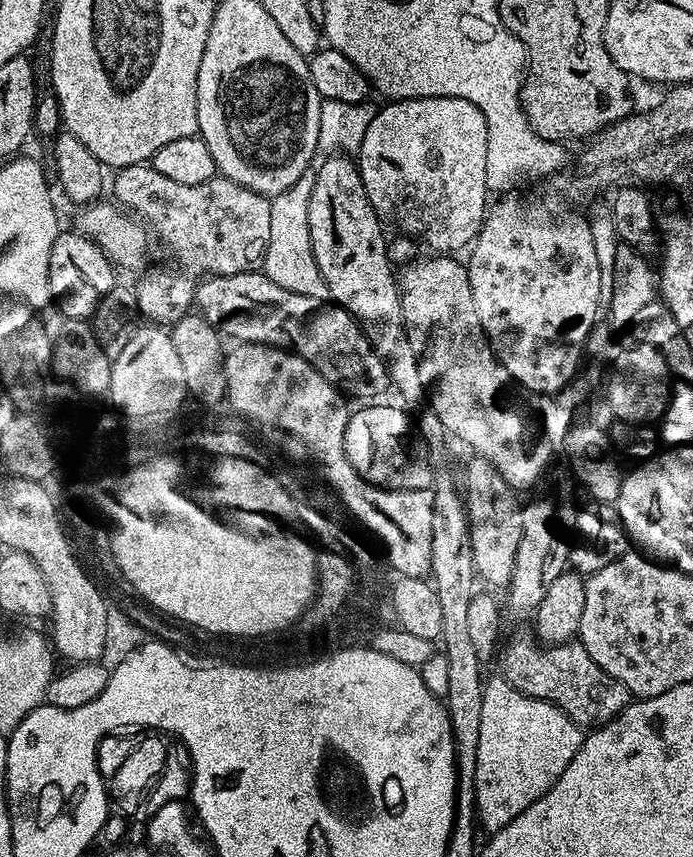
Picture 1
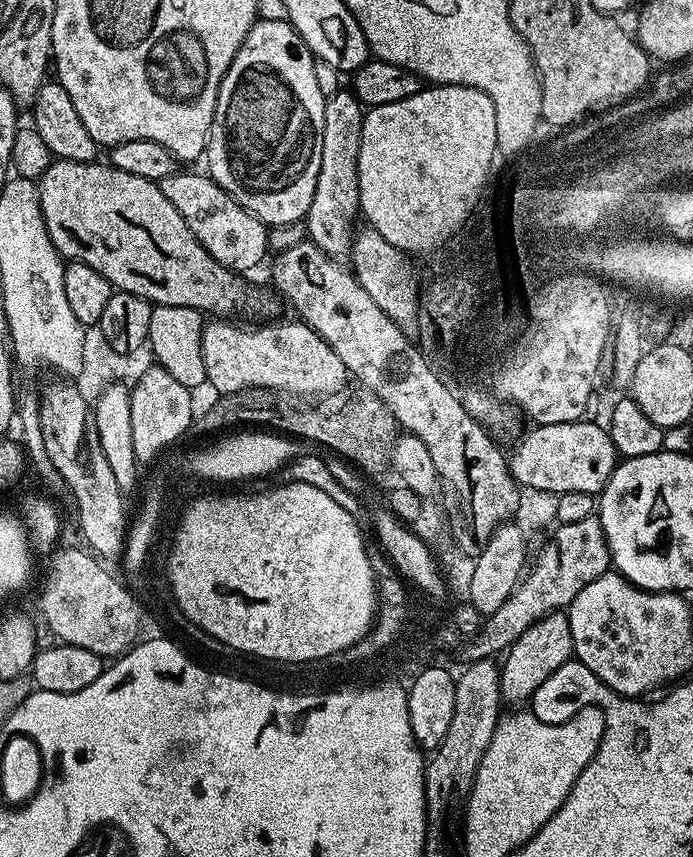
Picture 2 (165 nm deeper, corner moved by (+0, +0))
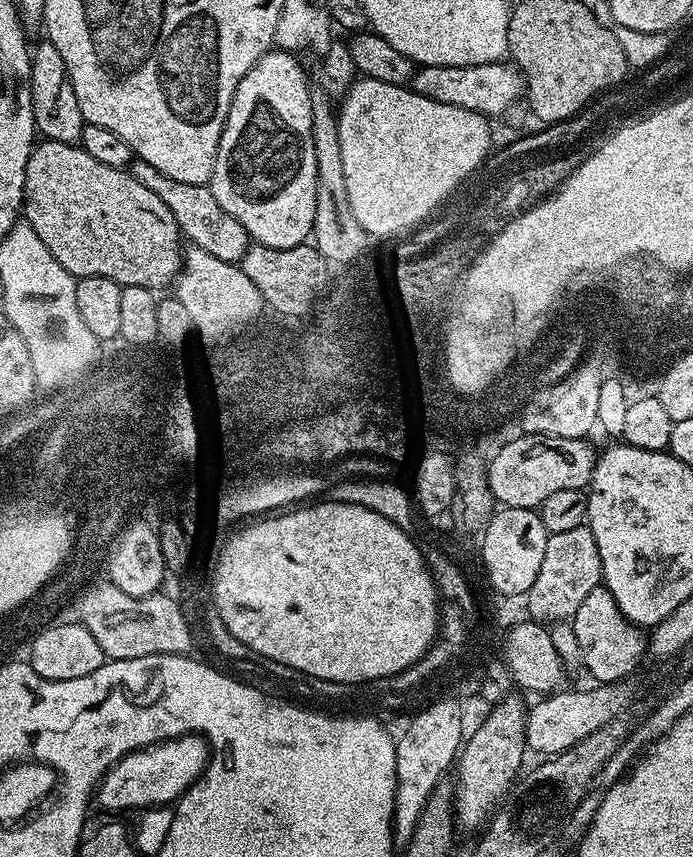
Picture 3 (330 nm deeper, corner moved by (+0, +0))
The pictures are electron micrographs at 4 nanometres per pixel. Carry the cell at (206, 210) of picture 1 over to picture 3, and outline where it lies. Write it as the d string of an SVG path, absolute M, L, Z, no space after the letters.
M133 159L130 171L133 178L146 186L146 190L154 190L154 194L166 202L170 214L174 214L174 222L178 222L183 239L189 245L206 250L206 254L214 258L222 258L222 262L239 264L250 243L248 231L242 222L238 222L238 218L234 218L234 214L226 214L226 210L218 206L218 198L214 198L208 184L174 182L174 178L166 178L166 174L154 170L154 166L145 160Z

